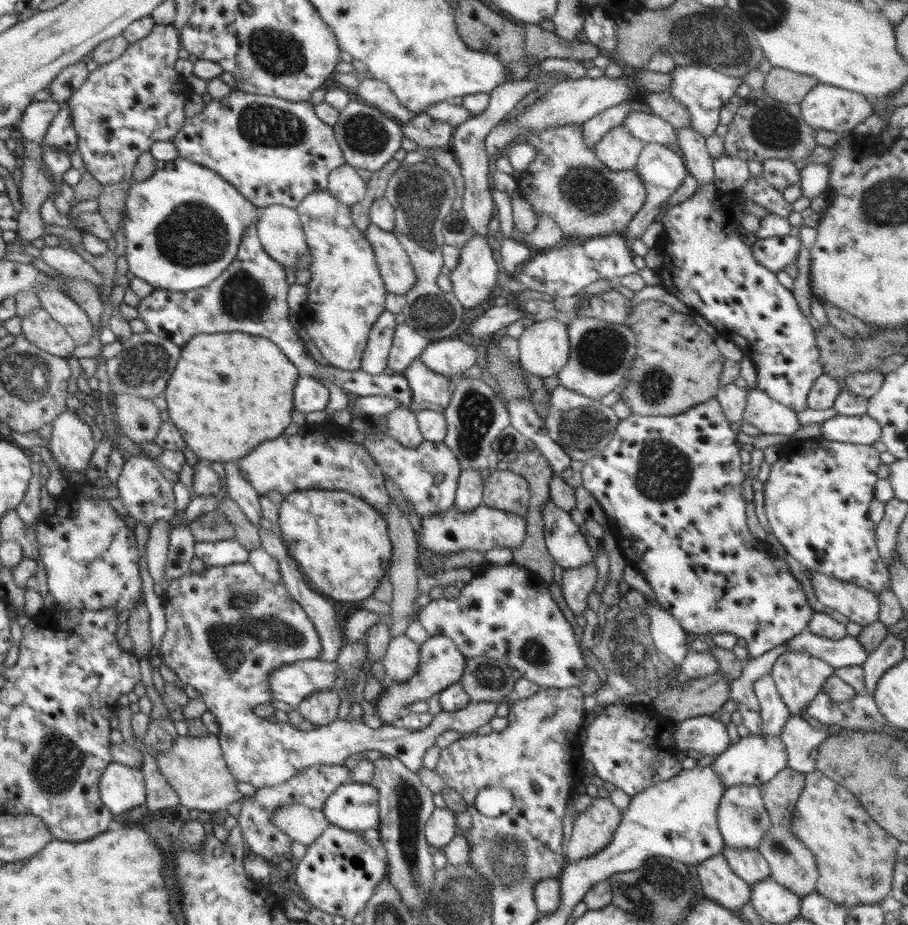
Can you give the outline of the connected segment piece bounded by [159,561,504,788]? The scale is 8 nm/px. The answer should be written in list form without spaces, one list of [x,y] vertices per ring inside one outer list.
[[[247,561],[226,566],[207,566],[202,573],[186,573],[172,580],[162,597],[167,628],[159,650],[161,660],[178,676],[179,685],[188,684],[201,694],[199,697],[218,722],[219,733],[215,737],[219,740],[229,771],[237,782],[248,782],[255,788],[282,784],[297,772],[315,764],[344,766],[349,756],[366,750],[378,750],[397,758],[408,770],[418,774],[423,767],[422,759],[426,750],[436,744],[436,738],[440,734],[457,730],[474,734],[478,728],[491,723],[498,706],[504,701],[469,701],[465,708],[456,712],[440,712],[422,730],[408,730],[397,725],[383,725],[379,730],[373,730],[359,721],[347,722],[339,719],[328,726],[318,726],[312,730],[295,729],[288,722],[263,719],[253,712],[258,704],[270,704],[273,699],[269,674],[275,668],[292,662],[318,659],[322,653],[318,631],[302,607],[288,595],[284,585],[264,579]]]

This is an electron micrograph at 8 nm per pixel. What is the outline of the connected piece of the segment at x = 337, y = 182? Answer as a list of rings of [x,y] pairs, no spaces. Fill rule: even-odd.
[[[346,164],[330,172],[326,191],[350,207],[364,198],[366,187],[366,182],[357,174],[357,170]]]

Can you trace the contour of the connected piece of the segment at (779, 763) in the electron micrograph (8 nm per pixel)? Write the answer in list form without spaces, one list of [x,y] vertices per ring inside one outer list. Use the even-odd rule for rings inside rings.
[[[748,735],[740,737],[736,743],[731,743],[722,754],[712,763],[721,781],[725,784],[725,790],[735,784],[749,784],[759,786],[774,778],[778,772],[787,767],[787,752],[782,739],[777,736]]]

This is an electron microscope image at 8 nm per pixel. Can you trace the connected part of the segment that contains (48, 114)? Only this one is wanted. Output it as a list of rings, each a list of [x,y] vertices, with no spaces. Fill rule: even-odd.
[[[50,98],[44,102],[34,100],[26,108],[20,123],[15,126],[15,134],[38,145],[43,145],[44,135],[59,111],[60,104],[53,102]]]

